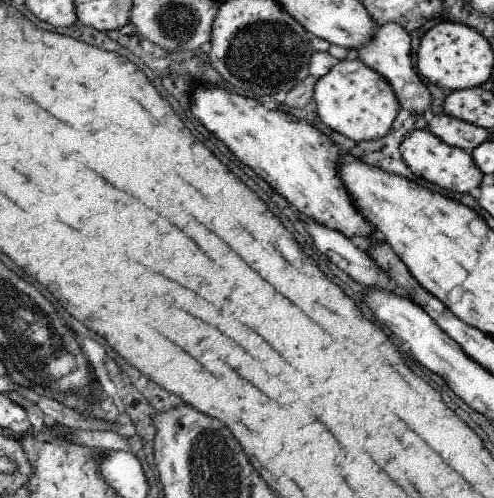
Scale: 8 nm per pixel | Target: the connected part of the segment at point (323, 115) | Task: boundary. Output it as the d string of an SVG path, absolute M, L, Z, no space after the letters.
M359 58L339 60L328 75L323 75L316 82L313 99L322 123L355 142L386 137L401 108L387 79L364 65Z

